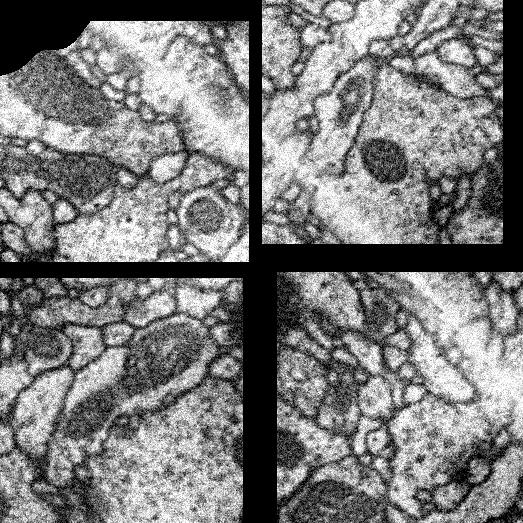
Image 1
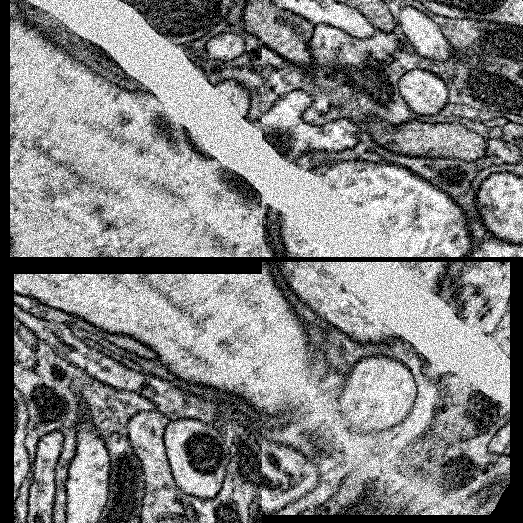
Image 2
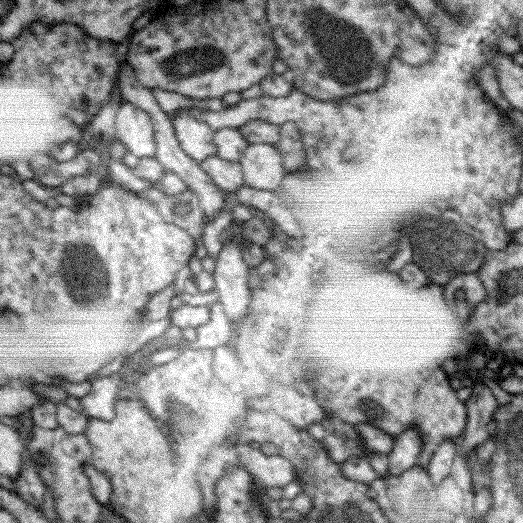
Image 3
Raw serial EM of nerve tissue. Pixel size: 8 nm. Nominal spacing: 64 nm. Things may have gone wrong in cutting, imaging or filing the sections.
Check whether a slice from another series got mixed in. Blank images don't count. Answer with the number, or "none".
2

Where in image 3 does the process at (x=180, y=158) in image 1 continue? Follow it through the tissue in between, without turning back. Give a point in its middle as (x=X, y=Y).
(x=303, y=410)

